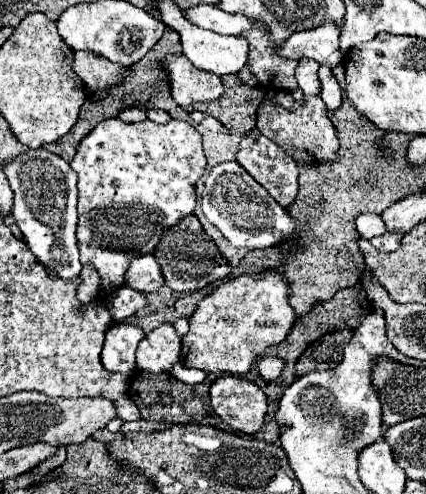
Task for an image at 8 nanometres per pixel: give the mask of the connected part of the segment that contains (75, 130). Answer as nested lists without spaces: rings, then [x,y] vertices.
[[[166,29],[166,33],[162,35],[162,39],[152,47],[150,53],[146,53],[146,57],[142,57],[132,69],[130,75],[116,85],[116,89],[110,89],[106,95],[92,95],[84,101],[84,105],[80,107],[80,117],[76,121],[76,125],[62,137],[62,141],[56,141],[52,145],[44,145],[42,149],[52,151],[56,155],[62,155],[66,161],[72,161],[72,157],[76,155],[76,147],[78,143],[104,119],[110,117],[118,117],[120,111],[124,111],[126,107],[140,107],[140,109],[164,109],[164,111],[172,111],[178,107],[178,103],[172,99],[170,95],[170,87],[168,87],[168,79],[166,73],[162,73],[158,69],[158,61],[162,61],[164,55],[168,53],[178,53],[180,51],[180,35],[174,29]]]

